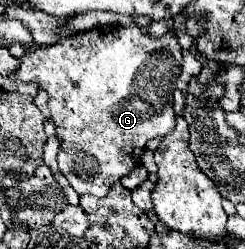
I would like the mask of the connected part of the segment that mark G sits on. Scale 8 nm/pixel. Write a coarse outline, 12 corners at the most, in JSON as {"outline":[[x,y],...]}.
{"outline":[[100,26],[28,50],[80,196],[174,130],[174,30]]}

